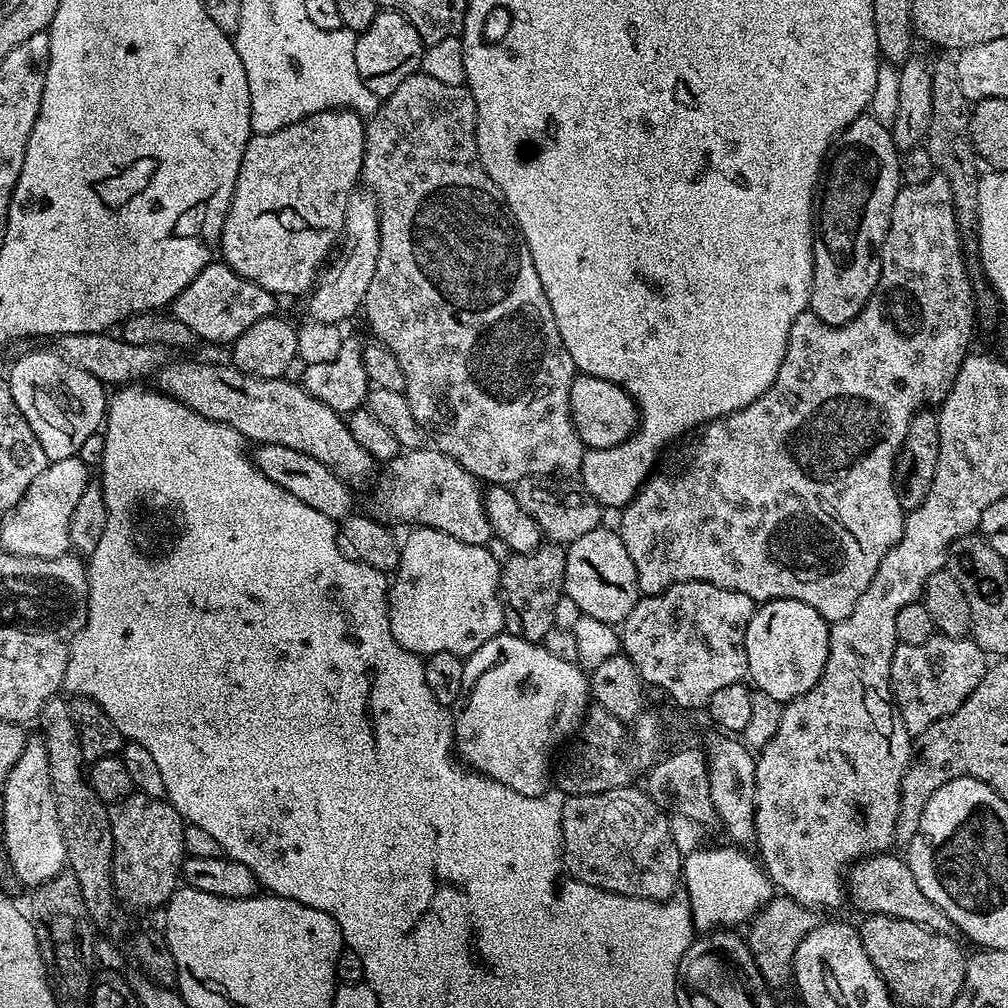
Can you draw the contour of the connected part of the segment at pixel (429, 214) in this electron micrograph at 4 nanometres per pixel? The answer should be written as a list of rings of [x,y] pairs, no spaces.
[[[421,71],[417,72],[415,76],[406,78],[406,82],[402,82],[402,86],[398,86],[398,90],[394,90],[394,94],[381,99],[380,109],[367,121],[364,130],[364,161],[362,162],[360,174],[363,187],[368,190],[374,190],[376,204],[380,207],[378,270],[374,270],[374,282],[370,282],[370,290],[366,290],[362,316],[368,319],[368,324],[372,327],[373,334],[376,335],[373,337],[379,343],[386,345],[390,350],[390,354],[394,354],[394,358],[398,358],[398,366],[402,366],[402,374],[406,378],[406,386],[403,390],[404,396],[410,402],[410,410],[414,410],[414,418],[418,418],[418,426],[426,434],[427,439],[431,441],[439,452],[446,454],[450,458],[454,458],[454,462],[461,464],[468,473],[488,486],[494,484],[514,486],[519,480],[572,476],[575,472],[577,475],[583,469],[583,456],[586,451],[584,443],[578,438],[578,434],[574,430],[572,419],[570,418],[570,386],[574,382],[574,378],[578,375],[578,369],[574,358],[570,358],[570,350],[566,350],[566,346],[562,342],[562,334],[558,334],[558,322],[554,322],[554,310],[550,310],[550,302],[546,298],[546,290],[542,286],[542,278],[538,278],[538,270],[534,270],[534,258],[530,254],[528,247],[524,245],[524,237],[520,235],[516,221],[512,218],[512,212],[508,208],[506,198],[502,194],[502,190],[498,190],[494,178],[490,178],[490,174],[486,174],[486,170],[480,161],[478,146],[476,145],[476,103],[472,97],[472,91],[464,84],[446,86],[446,82],[437,82],[436,79],[430,78],[425,72]]]

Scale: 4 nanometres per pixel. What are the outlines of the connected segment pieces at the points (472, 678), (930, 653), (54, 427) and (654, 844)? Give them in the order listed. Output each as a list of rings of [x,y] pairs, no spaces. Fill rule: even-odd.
[[[507,634],[495,636],[494,638],[490,638],[490,642],[478,646],[478,650],[474,650],[474,654],[470,654],[465,659],[464,673],[462,674],[462,699],[458,704],[460,713],[455,713],[452,726],[455,755],[459,757],[471,771],[478,772],[482,776],[488,776],[491,780],[498,781],[502,786],[506,786],[510,790],[518,790],[518,794],[522,794],[523,796],[540,796],[543,792],[549,791],[550,781],[554,776],[552,747],[560,743],[563,745],[565,741],[579,729],[584,714],[588,711],[589,707],[590,693],[588,691],[588,676],[586,675],[585,669],[581,667],[579,663],[571,664],[570,662],[561,662],[560,659],[554,658],[554,654],[550,654],[550,650],[544,648],[543,643],[532,643],[530,641],[524,641],[517,636],[509,636]]]
[[[933,634],[922,646],[897,643],[888,683],[892,689],[891,701],[908,735],[919,738],[931,724],[954,714],[974,694],[989,667],[989,657],[971,638]]]
[[[55,350],[28,352],[18,357],[6,373],[6,379],[18,410],[22,410],[26,422],[30,422],[34,438],[42,442],[42,450],[50,462],[77,455],[82,442],[86,442],[90,434],[101,431],[105,423],[109,402],[105,385],[86,374],[86,370],[70,366]]]
[[[640,786],[615,788],[598,794],[567,797],[562,806],[560,838],[565,869],[573,880],[581,880],[592,889],[633,896],[643,900],[671,900],[682,884],[682,851],[672,833],[673,821]]]

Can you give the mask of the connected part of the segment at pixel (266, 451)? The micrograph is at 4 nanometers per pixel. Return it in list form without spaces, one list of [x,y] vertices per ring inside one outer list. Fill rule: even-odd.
[[[261,444],[255,451],[256,453],[251,453],[250,456],[252,463],[261,468],[278,486],[282,486],[287,492],[294,494],[294,498],[298,498],[298,502],[306,502],[306,506],[314,506],[314,510],[318,510],[318,514],[326,514],[326,518],[337,522],[353,515],[353,489],[342,477],[334,474],[334,470],[330,470],[330,466],[322,466],[322,462],[318,462],[318,458],[310,458],[310,454],[302,454],[302,450],[290,450],[290,446],[274,446],[273,444]]]

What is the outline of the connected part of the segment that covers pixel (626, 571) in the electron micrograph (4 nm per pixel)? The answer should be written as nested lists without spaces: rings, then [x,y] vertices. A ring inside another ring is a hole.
[[[607,526],[590,530],[590,534],[582,534],[582,538],[567,545],[564,557],[566,570],[563,595],[574,598],[574,606],[578,606],[581,614],[613,626],[623,625],[642,593],[634,562],[630,562],[630,554],[626,554],[626,546],[619,531],[612,529],[611,532]]]

